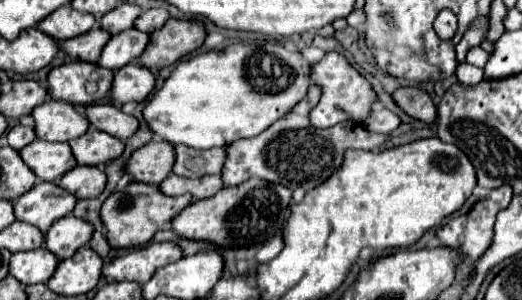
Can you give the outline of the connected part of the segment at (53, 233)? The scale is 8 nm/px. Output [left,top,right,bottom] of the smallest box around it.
[44,214,94,260]

